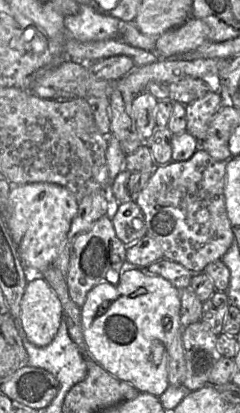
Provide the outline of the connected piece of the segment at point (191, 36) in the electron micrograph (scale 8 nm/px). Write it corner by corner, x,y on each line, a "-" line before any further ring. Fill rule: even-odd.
189,18
175,29
164,32
156,39
159,59
178,58
209,41
209,27
198,18

